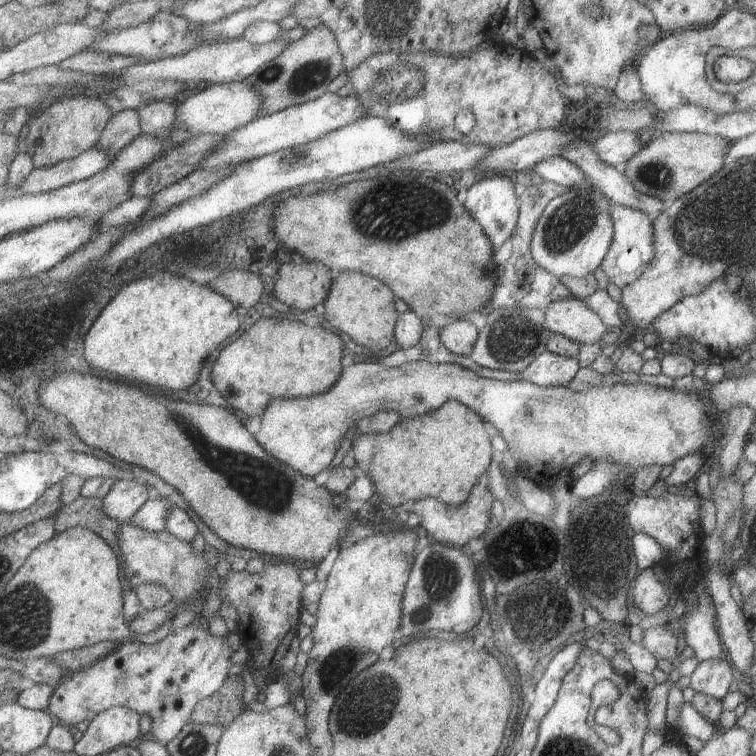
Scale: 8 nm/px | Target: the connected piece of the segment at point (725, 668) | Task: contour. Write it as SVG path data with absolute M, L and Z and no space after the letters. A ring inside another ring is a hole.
M723 659L703 660L690 675L690 688L715 700L722 700L729 690L733 670Z

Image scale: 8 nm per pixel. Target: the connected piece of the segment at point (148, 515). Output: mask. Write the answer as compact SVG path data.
M155 495L141 507L141 510L129 522L153 532L165 531L173 507L173 501L169 498Z

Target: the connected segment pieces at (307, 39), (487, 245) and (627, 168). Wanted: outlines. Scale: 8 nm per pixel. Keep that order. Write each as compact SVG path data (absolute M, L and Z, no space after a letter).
M321 22L309 29L301 40L289 44L277 58L262 64L245 81L264 96L260 116L265 116L321 98L329 92L329 85L345 70L345 57L338 37L334 30Z
M387 174L385 182L379 180L379 178L369 178L369 180L359 180L359 182L345 184L341 188L331 188L312 194L299 193L285 199L281 204L277 204L277 210L273 212L272 228L274 233L281 241L281 244L284 244L290 251L297 251L307 261L322 262L333 272L362 272L363 274L374 276L377 280L382 280L384 284L387 284L393 290L396 297L406 303L409 310L415 312L423 320L447 314L462 316L462 313L464 313L470 316L474 312L480 312L483 308L487 308L487 304L491 304L491 300L494 299L495 286L498 286L499 278L501 278L501 274L497 274L497 272L504 270L504 266L503 268L494 266L493 250L495 250L495 244L491 242L490 236L487 236L483 225L476 220L464 204L459 202L457 192L451 186L443 184L443 182L427 178L427 176L421 176L421 174L405 174L403 178Z
M662 132L659 138L647 142L626 161L622 173L637 192L657 197L668 204L678 196L693 190L713 172L717 172L724 164L723 156L727 148L729 148L729 141L717 135Z

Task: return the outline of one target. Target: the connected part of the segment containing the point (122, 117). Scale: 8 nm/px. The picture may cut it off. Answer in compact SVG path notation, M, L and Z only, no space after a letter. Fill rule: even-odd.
M125 109L111 117L98 147L103 149L110 159L115 159L123 148L129 146L141 134L143 129L139 111Z

